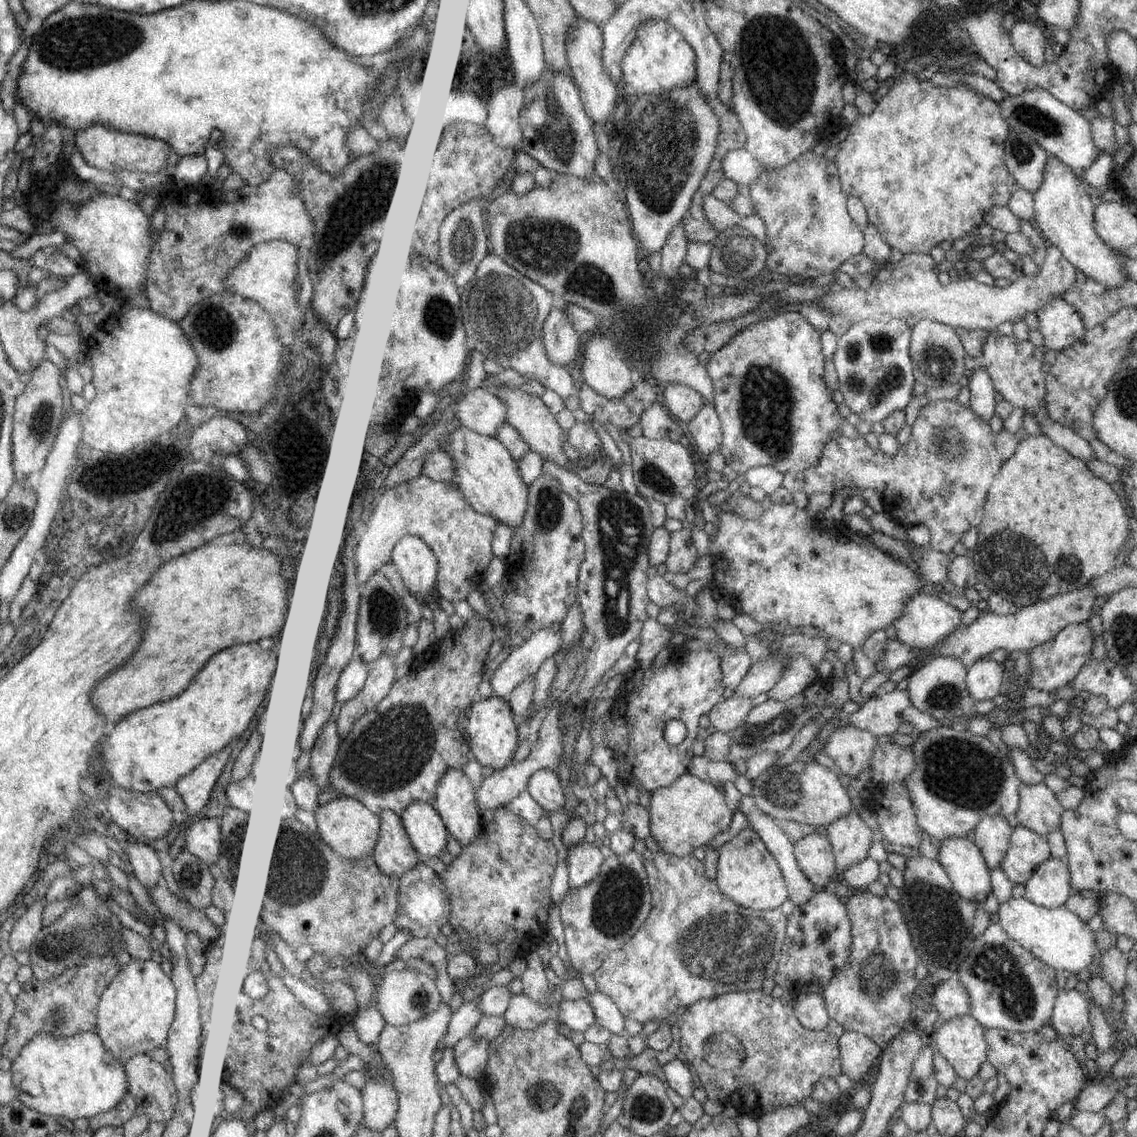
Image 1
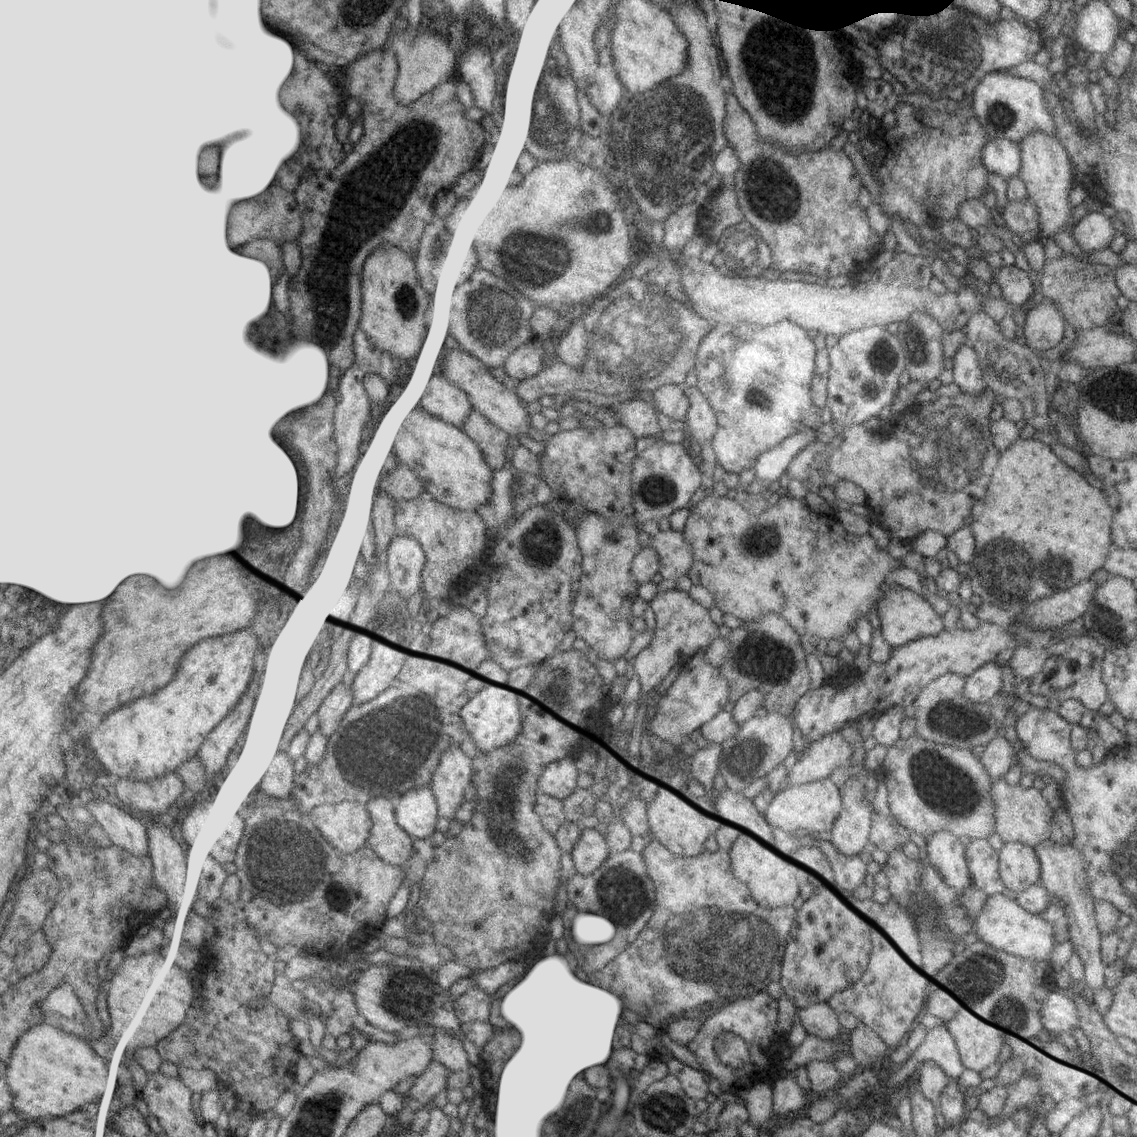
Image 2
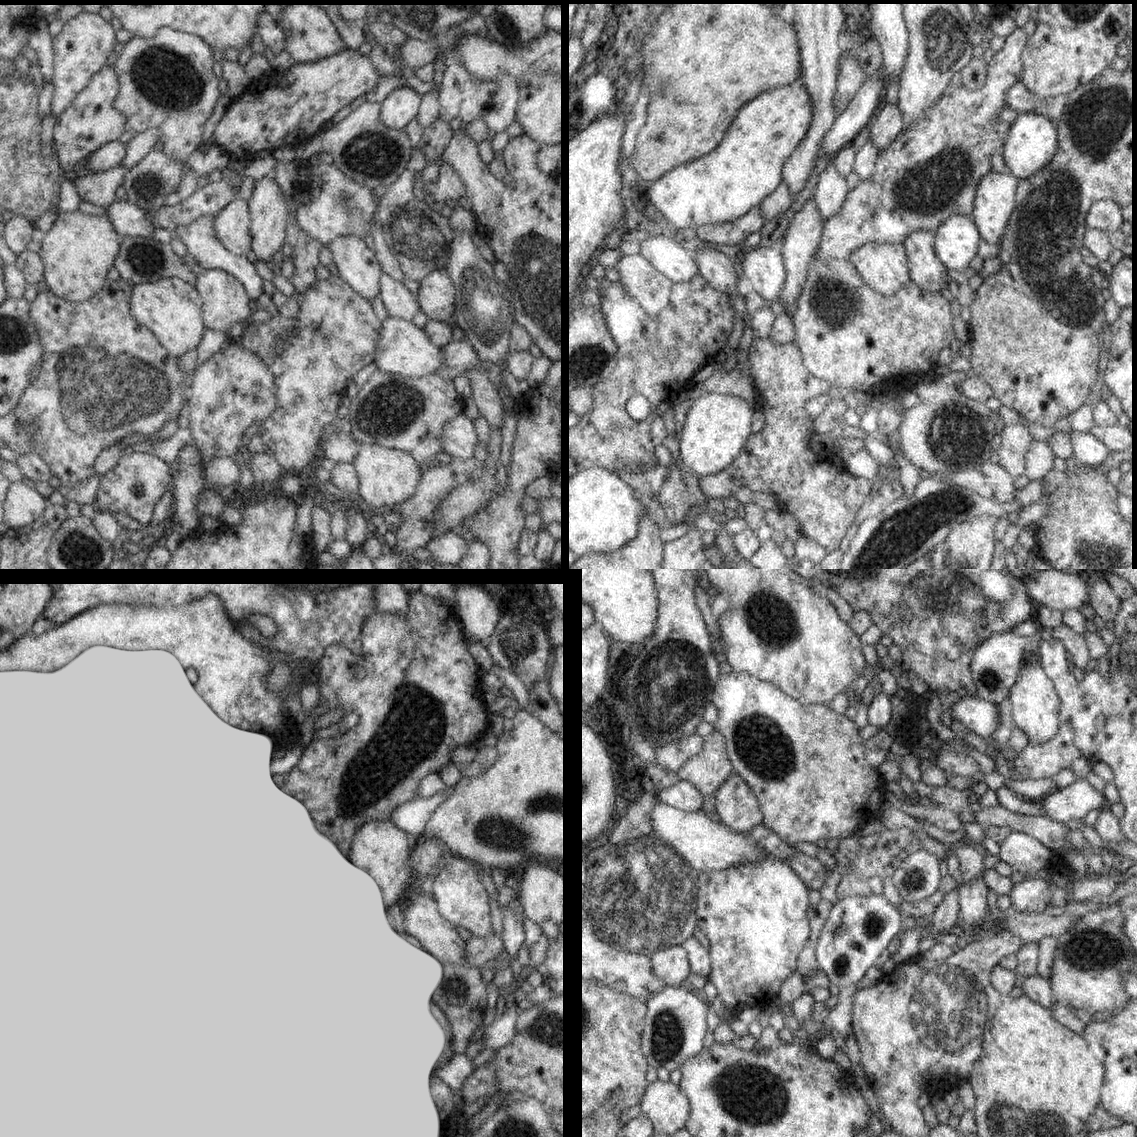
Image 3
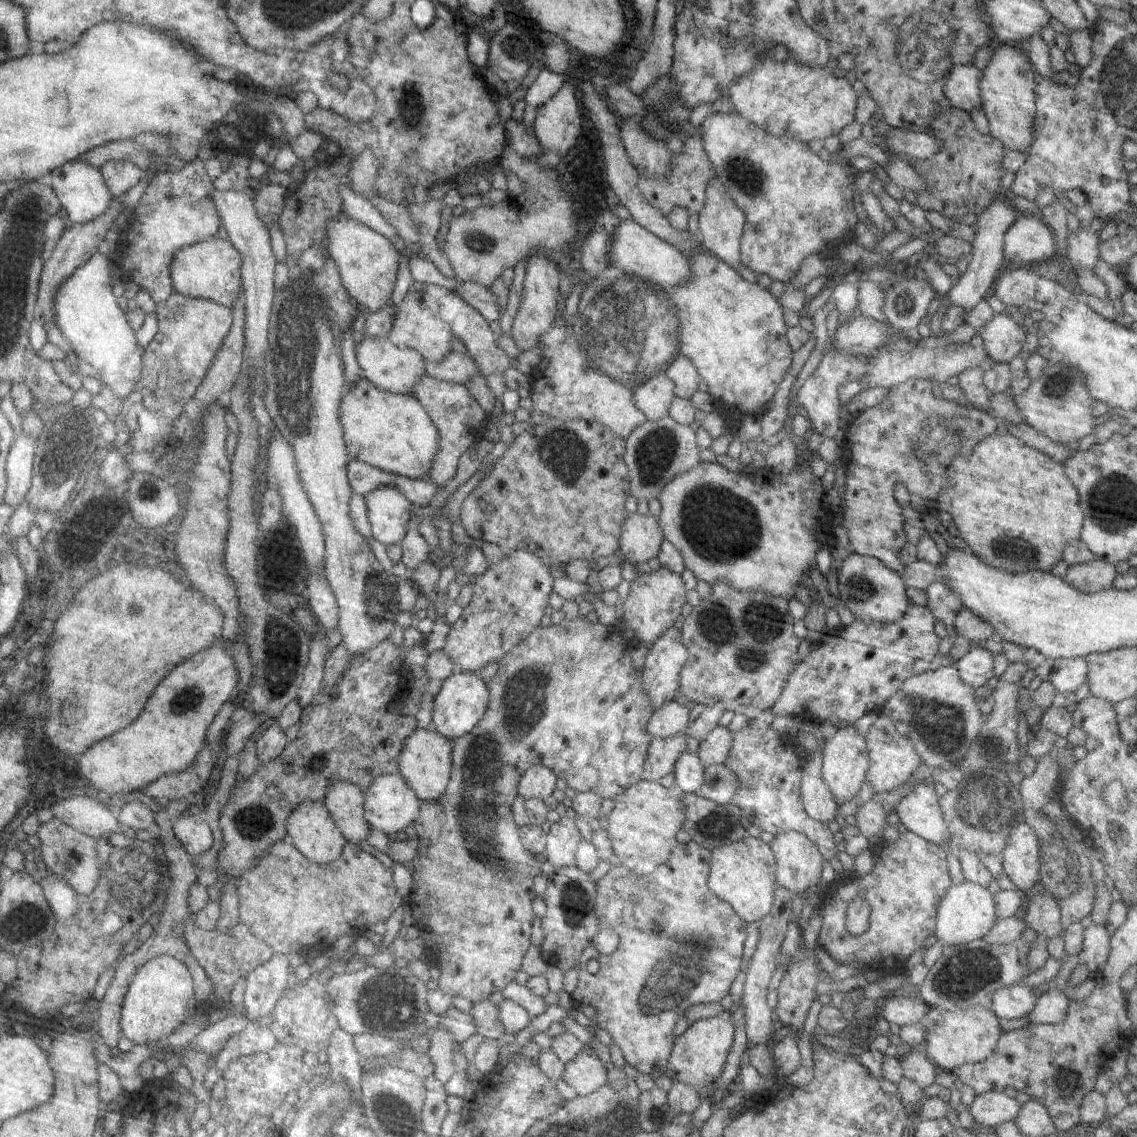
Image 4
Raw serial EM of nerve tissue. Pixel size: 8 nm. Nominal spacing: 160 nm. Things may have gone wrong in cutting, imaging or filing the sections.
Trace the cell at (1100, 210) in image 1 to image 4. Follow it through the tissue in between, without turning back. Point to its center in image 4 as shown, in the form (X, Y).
(1028, 241)

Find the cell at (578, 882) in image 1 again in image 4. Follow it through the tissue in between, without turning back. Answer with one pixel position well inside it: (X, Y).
(562, 840)

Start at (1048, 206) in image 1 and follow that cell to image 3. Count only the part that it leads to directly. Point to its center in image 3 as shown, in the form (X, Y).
(1034, 706)

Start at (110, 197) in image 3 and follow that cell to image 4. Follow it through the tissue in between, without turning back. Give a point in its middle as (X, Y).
(662, 754)

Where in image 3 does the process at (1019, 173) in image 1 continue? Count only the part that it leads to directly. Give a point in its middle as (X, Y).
(977, 716)

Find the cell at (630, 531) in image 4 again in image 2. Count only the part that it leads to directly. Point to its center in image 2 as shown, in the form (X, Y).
(675, 552)

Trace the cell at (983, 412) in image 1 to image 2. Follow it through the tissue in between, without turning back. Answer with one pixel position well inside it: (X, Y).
(967, 374)

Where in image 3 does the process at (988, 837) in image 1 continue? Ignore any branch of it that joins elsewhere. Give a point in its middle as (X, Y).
(400, 303)

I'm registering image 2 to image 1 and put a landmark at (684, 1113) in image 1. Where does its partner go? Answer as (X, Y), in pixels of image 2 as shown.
(692, 1112)

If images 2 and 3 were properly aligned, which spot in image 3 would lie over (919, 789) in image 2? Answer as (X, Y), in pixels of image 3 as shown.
(335, 212)

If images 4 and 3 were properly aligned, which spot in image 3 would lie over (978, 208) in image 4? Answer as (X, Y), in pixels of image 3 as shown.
(991, 776)

